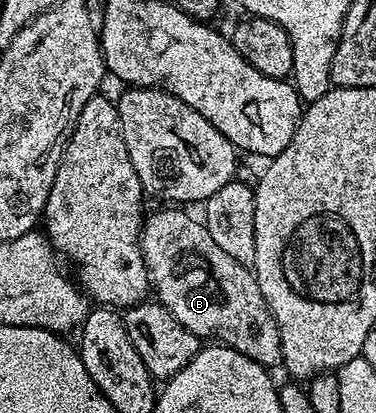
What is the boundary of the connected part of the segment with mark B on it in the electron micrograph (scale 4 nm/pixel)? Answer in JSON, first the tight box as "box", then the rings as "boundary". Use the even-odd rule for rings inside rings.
{"box":[139,207,285,368],"boundary":[[[180,207],[163,208],[151,216],[149,214],[143,220],[143,227],[139,232],[142,256],[157,302],[162,303],[176,321],[180,321],[189,332],[196,333],[200,339],[218,337],[219,342],[244,353],[262,367],[279,368],[285,362],[283,346],[280,345],[279,326],[276,325],[276,319],[272,317],[271,310],[264,301],[253,272],[220,248],[208,233],[205,224],[199,220],[197,222],[184,212],[187,210]]]}

